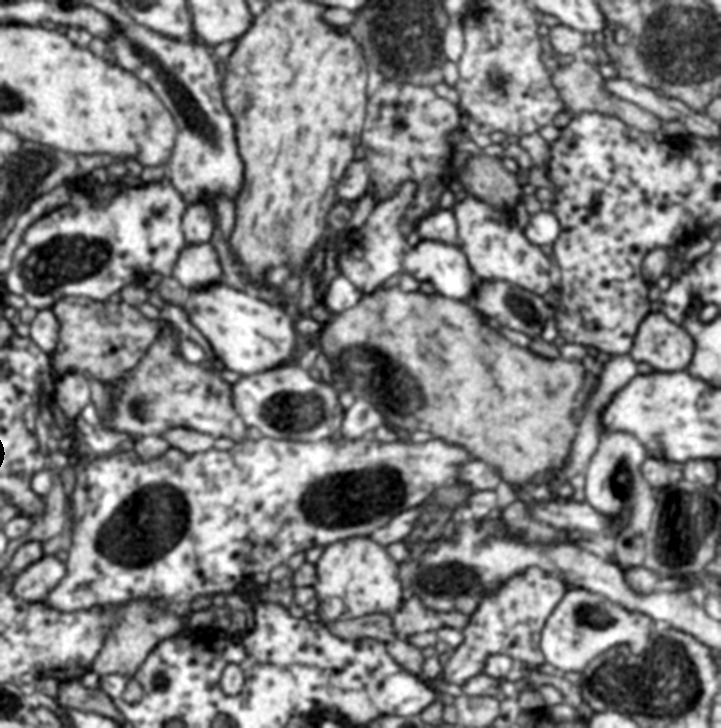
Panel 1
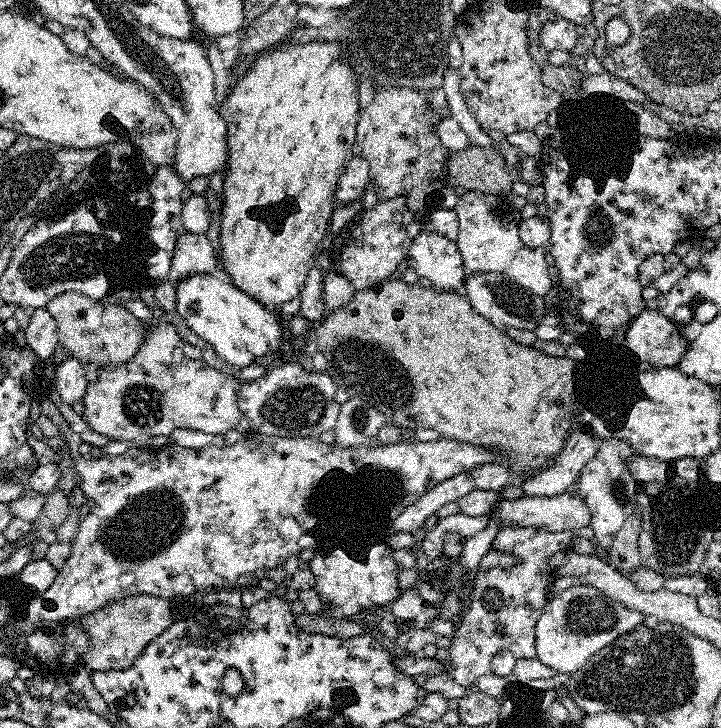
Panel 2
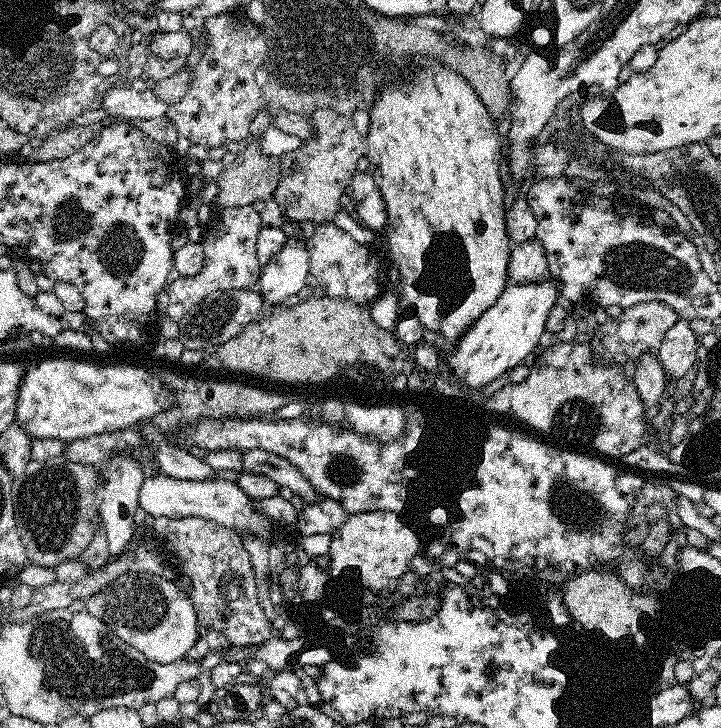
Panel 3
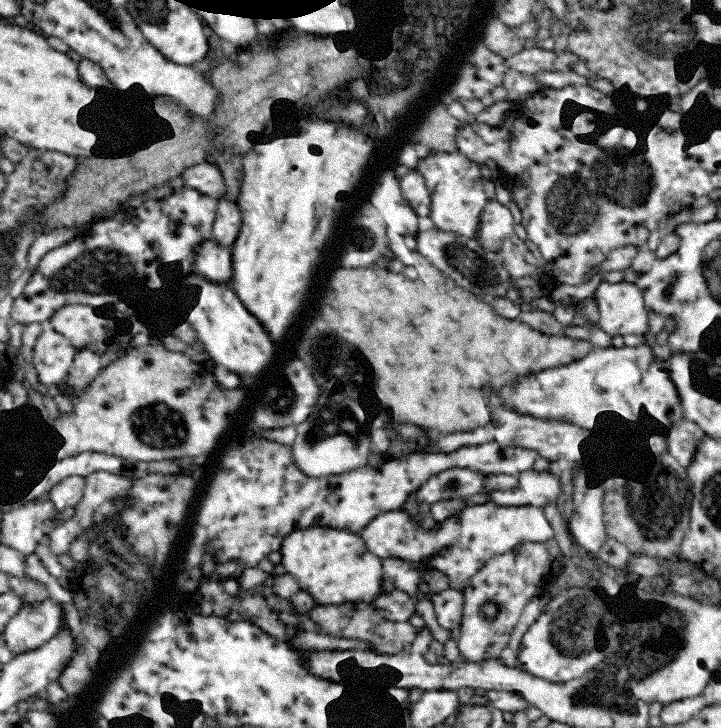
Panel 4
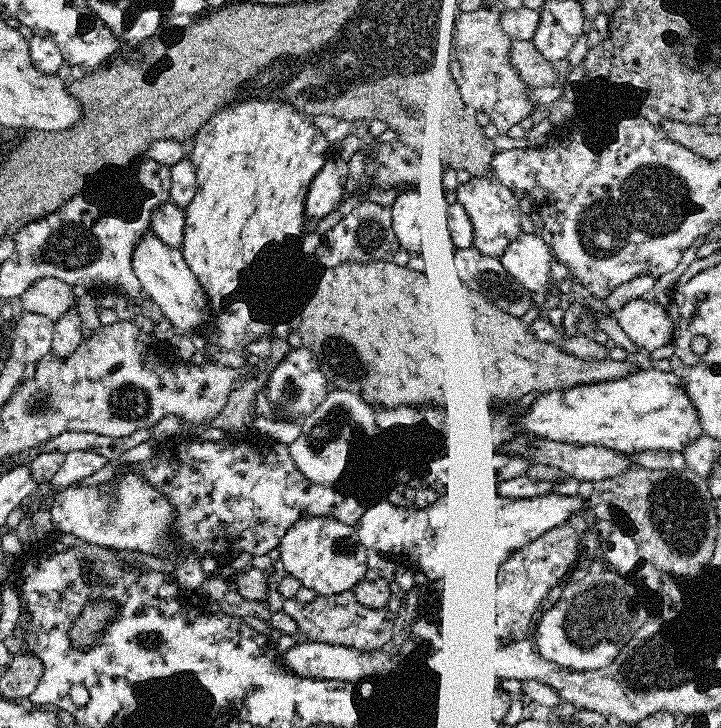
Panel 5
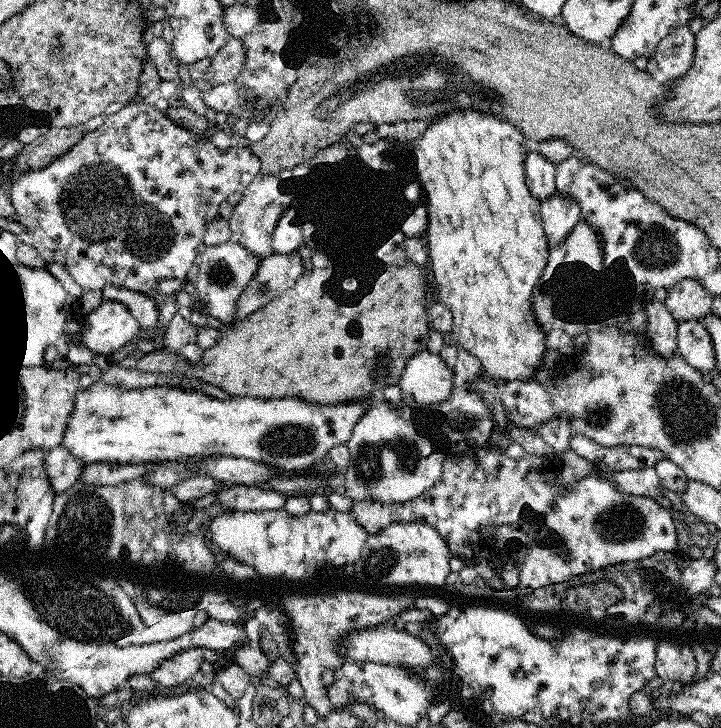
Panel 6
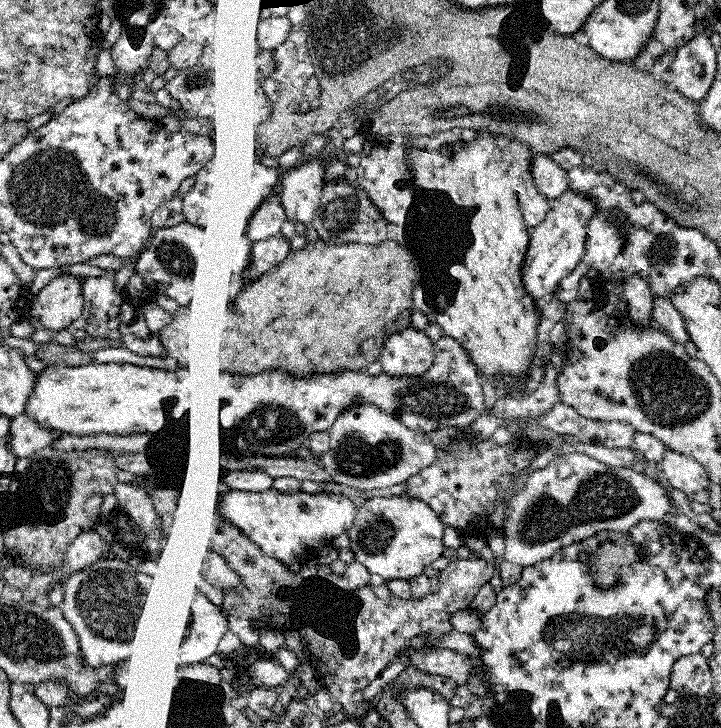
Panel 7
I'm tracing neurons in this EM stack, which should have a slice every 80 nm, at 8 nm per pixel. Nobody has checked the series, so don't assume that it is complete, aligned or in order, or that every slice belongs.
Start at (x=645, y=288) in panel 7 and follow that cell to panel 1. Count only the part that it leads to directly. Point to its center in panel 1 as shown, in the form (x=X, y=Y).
(x=72, y=392)

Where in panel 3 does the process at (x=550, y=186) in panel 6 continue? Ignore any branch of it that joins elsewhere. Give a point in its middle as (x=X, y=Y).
(x=521, y=225)

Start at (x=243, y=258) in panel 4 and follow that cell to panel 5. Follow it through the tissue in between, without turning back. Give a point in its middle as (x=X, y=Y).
(x=241, y=236)

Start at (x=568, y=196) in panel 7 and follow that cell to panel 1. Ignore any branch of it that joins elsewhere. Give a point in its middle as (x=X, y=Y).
(x=198, y=266)

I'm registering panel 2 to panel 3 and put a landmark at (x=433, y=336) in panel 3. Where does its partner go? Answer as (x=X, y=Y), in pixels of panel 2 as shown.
(x=283, y=311)

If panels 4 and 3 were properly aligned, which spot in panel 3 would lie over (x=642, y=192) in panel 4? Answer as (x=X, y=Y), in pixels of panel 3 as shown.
(x=54, y=234)

